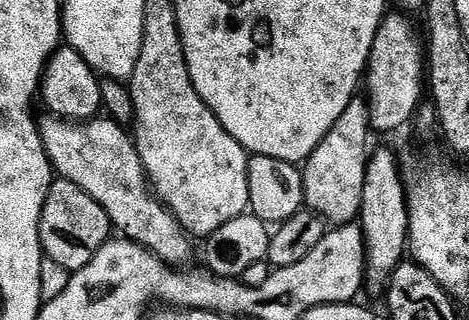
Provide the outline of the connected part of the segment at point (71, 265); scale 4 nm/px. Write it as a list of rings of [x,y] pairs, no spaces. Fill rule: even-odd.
[[[57,178],[48,190],[46,205],[42,209],[40,218],[40,245],[44,249],[45,256],[68,272],[74,272],[90,265],[94,253],[102,249],[102,245],[108,242],[114,228],[108,220],[108,214],[78,185],[74,185],[69,179]]]

